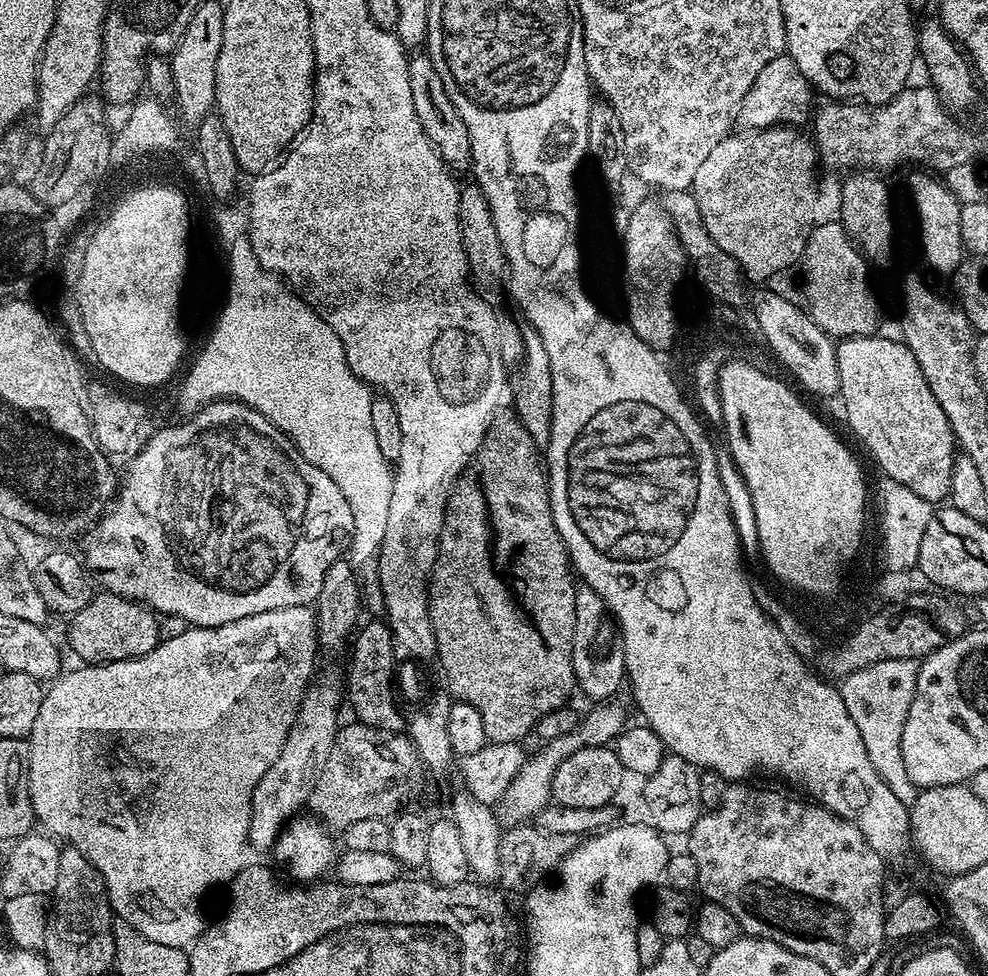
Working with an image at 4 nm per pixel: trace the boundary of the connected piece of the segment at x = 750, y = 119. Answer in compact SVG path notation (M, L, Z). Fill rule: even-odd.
M781 54L770 58L770 62L762 66L762 74L754 78L754 84L750 86L746 98L742 98L742 102L737 106L735 127L749 133L777 126L800 126L804 119L809 119L813 111L812 96L814 97L812 85L788 55Z

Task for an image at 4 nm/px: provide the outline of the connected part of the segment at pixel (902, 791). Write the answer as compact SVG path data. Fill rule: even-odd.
M887 660L867 664L862 670L843 677L839 685L840 696L862 734L866 754L880 777L898 794L903 804L911 806L918 795L910 774L906 774L906 762L902 762L902 730L906 726L906 714L910 714L910 702L914 702L920 664L914 660Z

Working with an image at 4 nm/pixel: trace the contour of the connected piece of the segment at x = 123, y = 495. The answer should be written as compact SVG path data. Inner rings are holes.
M213 402L204 405L191 418L181 421L177 428L157 427L153 435L144 441L143 451L127 465L128 477L119 481L118 498L113 499L95 529L87 533L87 567L93 573L100 572L105 589L137 600L139 604L147 604L157 614L169 612L180 620L188 620L184 622L190 622L193 628L222 626L225 620L246 618L249 612L278 610L287 604L311 605L320 592L320 580L326 578L328 565L345 555L345 538L352 535L354 514L350 514L350 505L346 503L342 490L338 490L338 486L334 486L334 482L326 478L318 466L304 460L304 455L296 451L296 444L291 438L282 435L262 413L255 412L248 404Z

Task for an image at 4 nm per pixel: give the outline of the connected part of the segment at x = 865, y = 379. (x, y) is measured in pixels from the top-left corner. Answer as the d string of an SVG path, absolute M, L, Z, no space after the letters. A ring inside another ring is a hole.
M877 334L839 341L836 357L840 375L839 395L844 396L844 412L848 415L853 434L868 447L869 454L876 459L877 466L885 472L888 480L914 490L914 494L929 502L943 501L950 490L952 467L958 455L956 435L952 433L950 422L942 406L938 406L938 398L934 398L912 351L899 339L887 340L883 334Z

